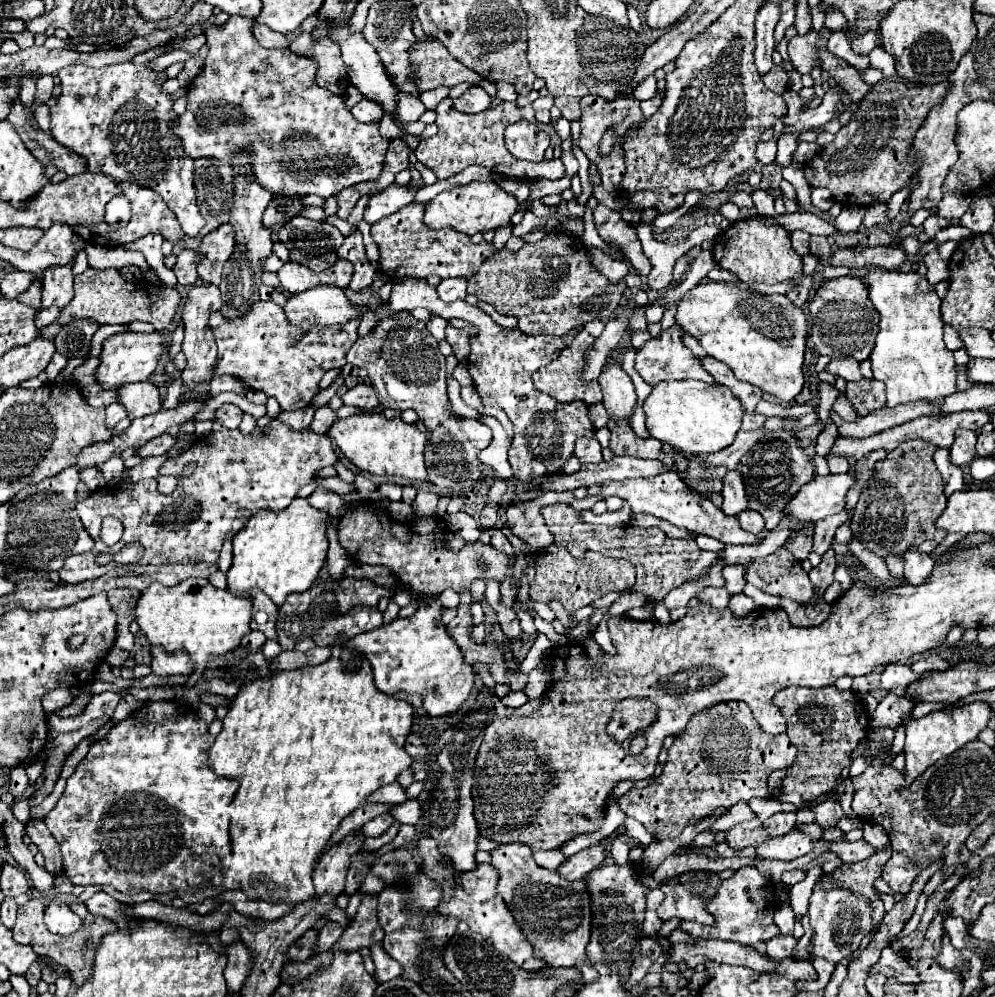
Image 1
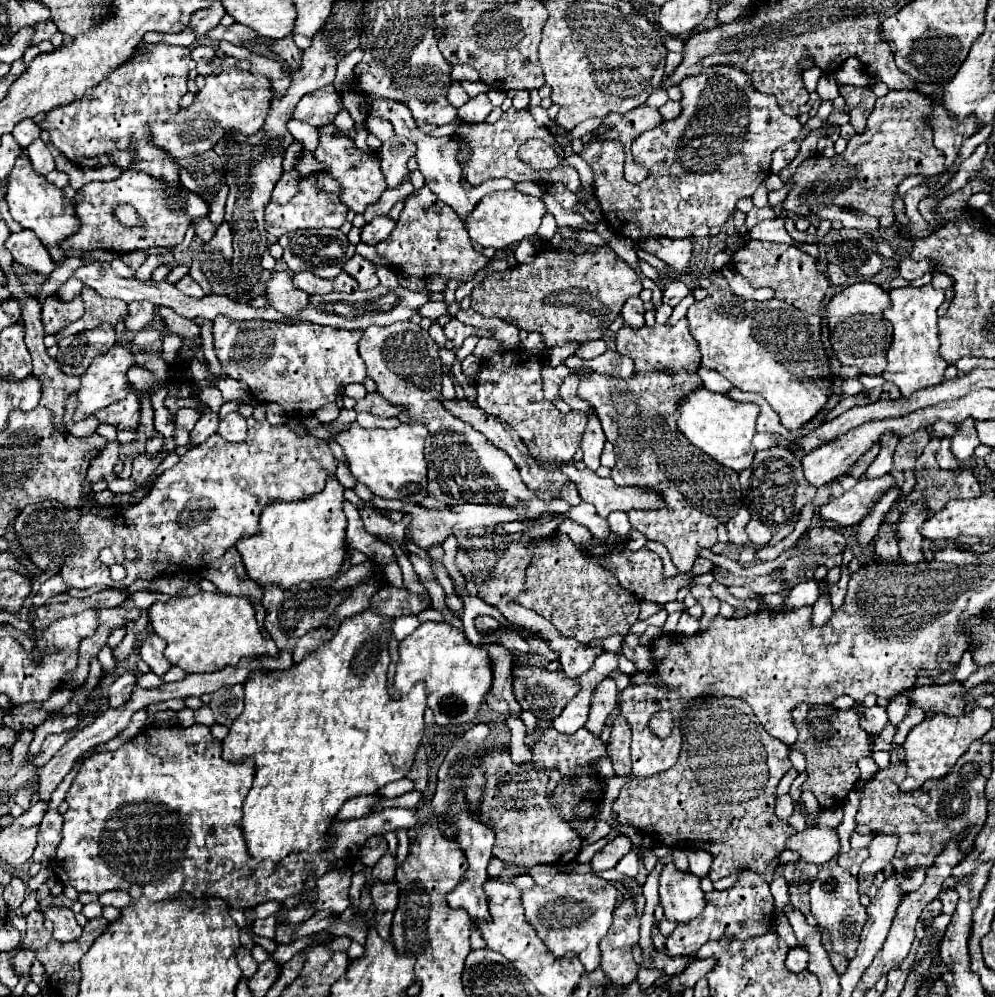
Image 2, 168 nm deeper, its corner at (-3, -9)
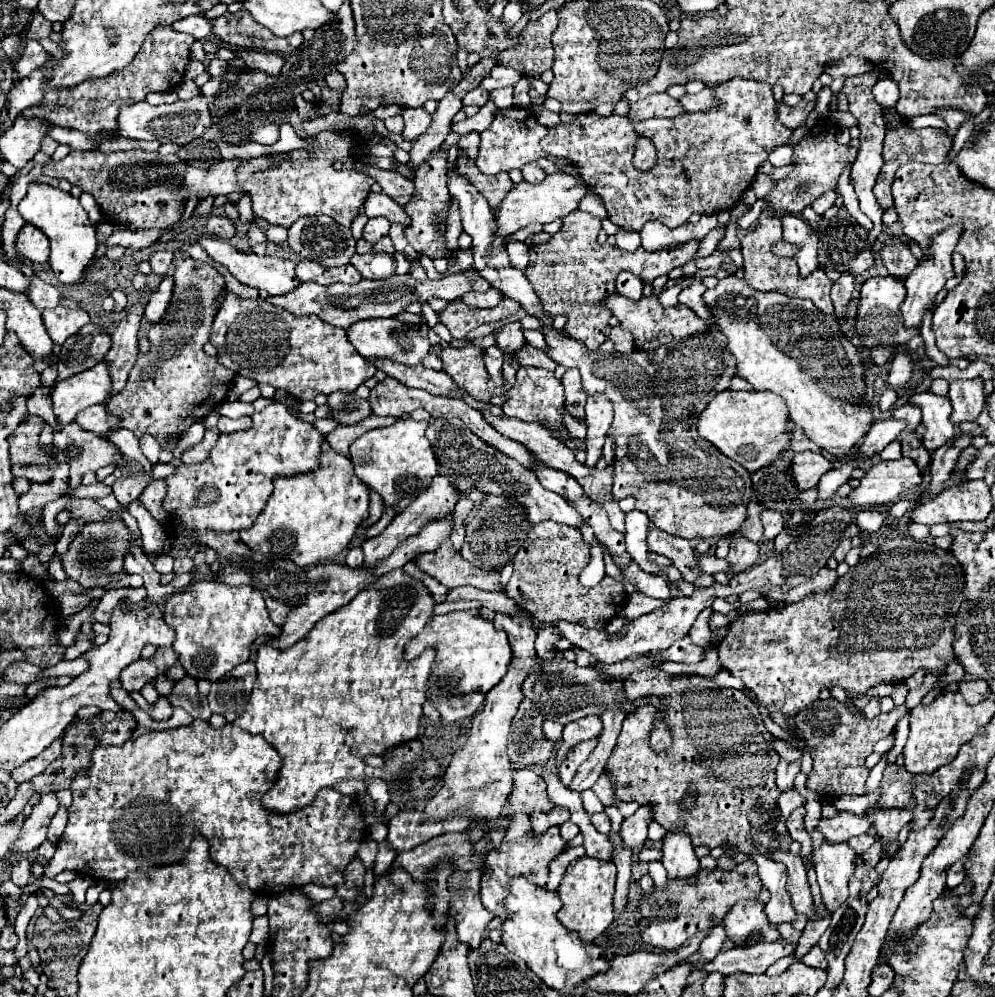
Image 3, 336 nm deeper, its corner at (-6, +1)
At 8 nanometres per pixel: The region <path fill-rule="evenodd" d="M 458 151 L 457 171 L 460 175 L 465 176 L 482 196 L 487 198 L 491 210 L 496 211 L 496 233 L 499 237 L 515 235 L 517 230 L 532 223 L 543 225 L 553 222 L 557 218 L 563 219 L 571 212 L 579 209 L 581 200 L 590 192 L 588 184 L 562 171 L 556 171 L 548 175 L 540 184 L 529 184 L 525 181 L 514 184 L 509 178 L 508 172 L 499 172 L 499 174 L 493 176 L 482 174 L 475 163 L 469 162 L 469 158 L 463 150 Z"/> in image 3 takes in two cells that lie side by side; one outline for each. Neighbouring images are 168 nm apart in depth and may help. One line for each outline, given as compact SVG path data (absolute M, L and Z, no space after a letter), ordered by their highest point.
M458 150L456 168L460 175L465 176L470 184L487 198L491 210L498 211L500 203L505 199L508 191L514 188L514 183L509 178L508 172L499 172L497 175L489 176L482 174L473 162L469 162L467 154Z
M562 171L548 175L540 184L529 184L525 181L514 184L514 188L508 191L503 202L500 203L499 210L496 211L496 233L499 237L510 237L515 235L517 230L532 223L543 225L557 218L563 219L579 209L581 200L588 192L590 192L588 184Z

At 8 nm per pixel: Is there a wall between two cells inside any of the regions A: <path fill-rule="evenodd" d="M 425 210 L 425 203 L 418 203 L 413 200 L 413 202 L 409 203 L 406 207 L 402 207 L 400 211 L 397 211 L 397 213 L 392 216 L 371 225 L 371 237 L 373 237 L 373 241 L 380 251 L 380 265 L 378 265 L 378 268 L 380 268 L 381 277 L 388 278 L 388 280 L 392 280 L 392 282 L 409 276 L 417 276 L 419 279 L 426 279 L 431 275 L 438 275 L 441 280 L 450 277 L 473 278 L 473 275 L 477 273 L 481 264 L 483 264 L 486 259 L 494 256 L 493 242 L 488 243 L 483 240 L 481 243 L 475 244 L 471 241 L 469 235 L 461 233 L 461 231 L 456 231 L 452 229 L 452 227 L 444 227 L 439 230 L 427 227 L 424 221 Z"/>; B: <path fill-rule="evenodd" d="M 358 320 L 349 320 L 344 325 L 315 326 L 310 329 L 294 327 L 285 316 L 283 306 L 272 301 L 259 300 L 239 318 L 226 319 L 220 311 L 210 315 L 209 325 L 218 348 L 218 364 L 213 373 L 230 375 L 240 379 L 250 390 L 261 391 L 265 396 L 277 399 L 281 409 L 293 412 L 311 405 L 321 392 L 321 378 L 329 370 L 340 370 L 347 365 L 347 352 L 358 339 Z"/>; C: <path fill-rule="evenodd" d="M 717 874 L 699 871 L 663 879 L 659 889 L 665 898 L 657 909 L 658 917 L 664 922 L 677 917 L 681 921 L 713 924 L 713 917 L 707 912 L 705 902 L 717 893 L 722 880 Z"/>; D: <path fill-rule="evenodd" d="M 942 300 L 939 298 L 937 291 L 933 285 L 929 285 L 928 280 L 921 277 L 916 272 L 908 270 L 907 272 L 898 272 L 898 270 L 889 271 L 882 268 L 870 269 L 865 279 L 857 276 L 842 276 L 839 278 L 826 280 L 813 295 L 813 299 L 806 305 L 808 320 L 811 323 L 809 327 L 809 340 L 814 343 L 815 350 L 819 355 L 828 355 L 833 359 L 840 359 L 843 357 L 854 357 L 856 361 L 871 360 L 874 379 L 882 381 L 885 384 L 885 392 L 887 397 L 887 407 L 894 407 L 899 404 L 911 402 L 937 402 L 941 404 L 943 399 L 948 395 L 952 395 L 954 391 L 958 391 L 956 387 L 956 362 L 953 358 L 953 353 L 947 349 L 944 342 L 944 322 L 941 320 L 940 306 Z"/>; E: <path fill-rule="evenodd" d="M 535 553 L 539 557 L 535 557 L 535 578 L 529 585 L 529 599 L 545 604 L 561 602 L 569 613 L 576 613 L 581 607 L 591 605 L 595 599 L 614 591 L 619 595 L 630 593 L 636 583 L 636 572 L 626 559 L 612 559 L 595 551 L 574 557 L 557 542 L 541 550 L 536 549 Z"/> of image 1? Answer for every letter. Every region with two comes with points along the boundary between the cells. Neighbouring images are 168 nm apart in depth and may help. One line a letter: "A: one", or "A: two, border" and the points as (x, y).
A: one
B: one
C: one
D: two, border (865, 279), (868, 298), (879, 316), (874, 345), (869, 355), (870, 358)
E: one

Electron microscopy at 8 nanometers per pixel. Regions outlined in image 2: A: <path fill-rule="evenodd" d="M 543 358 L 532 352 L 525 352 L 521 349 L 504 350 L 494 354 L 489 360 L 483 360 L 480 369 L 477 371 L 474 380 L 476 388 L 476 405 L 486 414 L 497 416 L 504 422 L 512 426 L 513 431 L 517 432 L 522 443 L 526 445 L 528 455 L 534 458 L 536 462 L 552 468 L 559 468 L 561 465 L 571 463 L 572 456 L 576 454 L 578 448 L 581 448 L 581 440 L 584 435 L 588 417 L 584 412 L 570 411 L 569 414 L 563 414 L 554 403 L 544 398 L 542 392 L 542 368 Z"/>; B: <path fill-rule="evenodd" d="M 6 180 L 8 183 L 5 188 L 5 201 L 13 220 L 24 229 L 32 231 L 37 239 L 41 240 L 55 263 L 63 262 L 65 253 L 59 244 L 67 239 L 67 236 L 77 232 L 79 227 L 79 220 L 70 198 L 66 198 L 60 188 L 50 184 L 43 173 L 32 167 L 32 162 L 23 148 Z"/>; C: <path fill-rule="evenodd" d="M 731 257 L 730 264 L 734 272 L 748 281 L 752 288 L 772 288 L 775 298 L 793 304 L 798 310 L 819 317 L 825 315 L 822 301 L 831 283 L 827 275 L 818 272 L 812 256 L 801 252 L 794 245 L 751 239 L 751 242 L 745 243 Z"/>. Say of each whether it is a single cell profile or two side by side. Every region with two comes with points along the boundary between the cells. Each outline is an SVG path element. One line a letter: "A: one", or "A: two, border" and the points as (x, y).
A: one
B: one
C: one

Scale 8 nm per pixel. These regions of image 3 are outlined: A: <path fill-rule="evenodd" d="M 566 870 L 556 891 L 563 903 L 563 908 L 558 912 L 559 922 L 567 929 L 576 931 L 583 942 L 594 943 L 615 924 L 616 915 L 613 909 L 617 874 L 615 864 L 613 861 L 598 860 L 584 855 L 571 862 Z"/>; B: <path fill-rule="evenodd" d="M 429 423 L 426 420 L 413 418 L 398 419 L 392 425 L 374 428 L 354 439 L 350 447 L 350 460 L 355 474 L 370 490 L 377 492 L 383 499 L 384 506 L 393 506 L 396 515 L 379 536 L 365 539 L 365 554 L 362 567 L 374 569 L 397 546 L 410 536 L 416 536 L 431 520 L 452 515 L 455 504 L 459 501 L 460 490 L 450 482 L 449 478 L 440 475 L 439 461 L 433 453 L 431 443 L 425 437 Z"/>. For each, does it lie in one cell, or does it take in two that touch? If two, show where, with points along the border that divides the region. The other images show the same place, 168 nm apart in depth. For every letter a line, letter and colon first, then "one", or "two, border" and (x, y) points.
A: one
B: two, border (439, 475), (435, 475), (424, 490), (401, 511), (396, 513)

